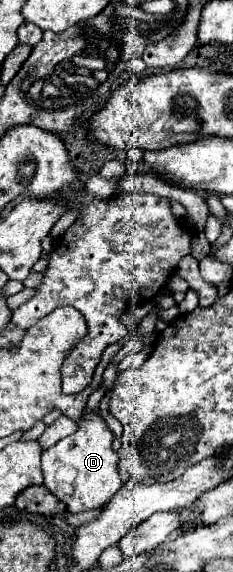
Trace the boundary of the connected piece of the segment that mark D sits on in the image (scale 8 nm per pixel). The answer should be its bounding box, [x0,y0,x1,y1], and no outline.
[42,409,122,513]

